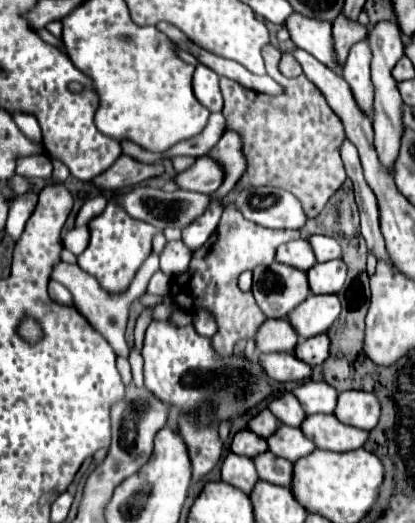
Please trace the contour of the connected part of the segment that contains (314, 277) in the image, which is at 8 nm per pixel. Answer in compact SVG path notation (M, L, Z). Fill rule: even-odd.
M341 259L315 263L315 267L307 271L311 293L337 293L345 283L345 277L347 277L347 267L345 263L341 263Z

